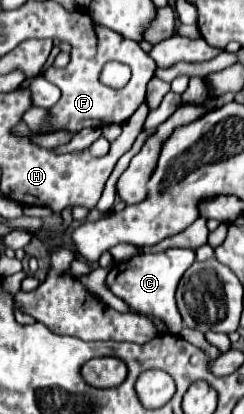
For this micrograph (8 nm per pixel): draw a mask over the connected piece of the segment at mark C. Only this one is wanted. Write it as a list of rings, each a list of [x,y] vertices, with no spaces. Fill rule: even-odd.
[[[181,247],[167,249],[167,251],[161,251],[155,255],[139,253],[135,257],[131,257],[127,263],[115,263],[107,275],[107,285],[131,309],[163,319],[169,325],[169,331],[173,335],[179,335],[181,315],[177,311],[175,291],[177,291],[179,279],[193,265],[193,261],[195,261],[195,253],[191,249],[181,249]]]

